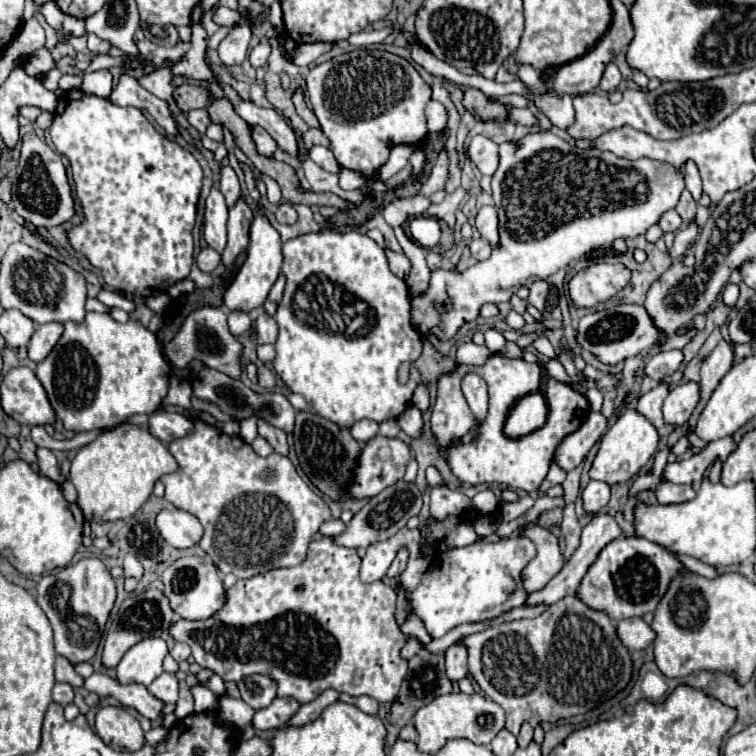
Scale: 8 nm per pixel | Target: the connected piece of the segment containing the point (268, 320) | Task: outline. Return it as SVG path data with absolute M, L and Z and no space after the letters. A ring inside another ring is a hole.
M263 312L253 326L257 330L257 344L265 344L265 342L273 344L277 340L277 322L273 316Z

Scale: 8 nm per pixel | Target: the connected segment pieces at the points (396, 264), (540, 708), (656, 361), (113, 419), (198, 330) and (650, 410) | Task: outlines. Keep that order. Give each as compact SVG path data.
M385 248L385 254L387 254L387 260L389 260L391 270L393 270L399 278L407 278L409 272L411 272L411 262L409 262L409 258L407 258L405 254L397 254L397 252L389 250L389 248Z
M565 596L537 618L503 622L485 632L465 636L465 644L469 648L469 674L483 692L505 710L505 728L513 736L519 734L523 722L529 722L535 728L541 722L555 724L591 712L617 696L631 682L633 674L631 654L619 640L615 622L603 612L587 608L577 596Z
M667 350L661 354L655 354L647 360L645 364L645 374L657 382L663 382L667 376L671 376L673 372L679 370L683 362L683 352L681 350Z
M87 312L83 322L67 322L55 348L35 370L55 416L71 432L111 428L135 414L153 414L167 394L169 374L171 366L151 330L139 320L121 324L97 312Z
M203 306L193 310L187 316L179 334L173 338L173 346L175 348L165 348L165 356L179 368L185 368L193 358L199 358L209 368L227 372L229 376L235 376L235 378L241 376L241 366L239 366L241 344L229 334L227 314L221 306Z
M661 384L659 388L653 388L645 396L641 396L639 402L637 402L637 412L641 416L645 416L657 430L663 428L663 424L665 424L663 422L663 414L661 414L661 404L663 404L667 392L669 392L669 386Z

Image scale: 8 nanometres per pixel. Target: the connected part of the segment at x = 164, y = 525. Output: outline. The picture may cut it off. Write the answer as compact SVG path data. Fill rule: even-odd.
M163 510L157 516L157 528L173 548L195 548L203 536L199 520L183 510Z

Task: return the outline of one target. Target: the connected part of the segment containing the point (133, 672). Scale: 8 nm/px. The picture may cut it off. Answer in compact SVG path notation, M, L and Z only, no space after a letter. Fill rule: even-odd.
M147 638L137 642L117 664L117 680L121 684L149 686L161 672L161 662L167 654L167 644L161 638Z

